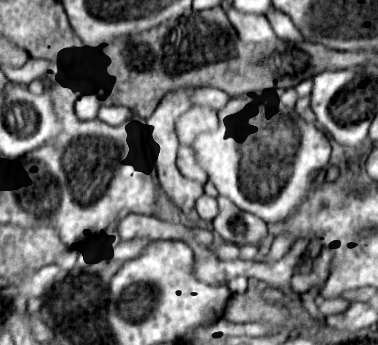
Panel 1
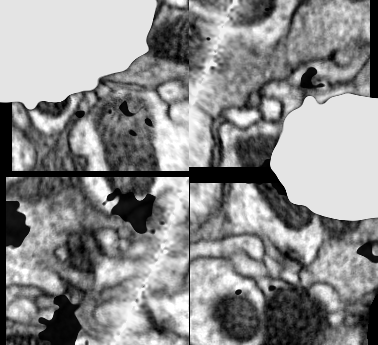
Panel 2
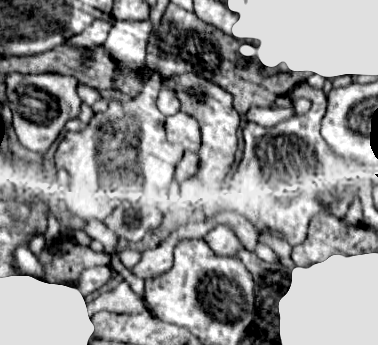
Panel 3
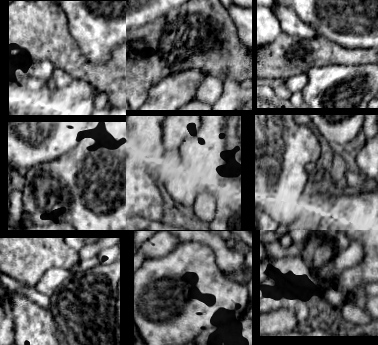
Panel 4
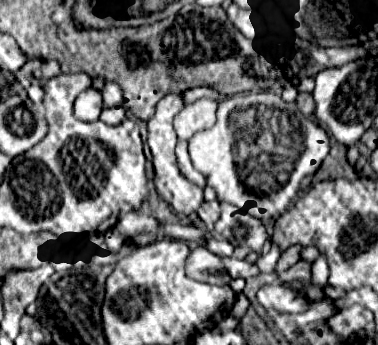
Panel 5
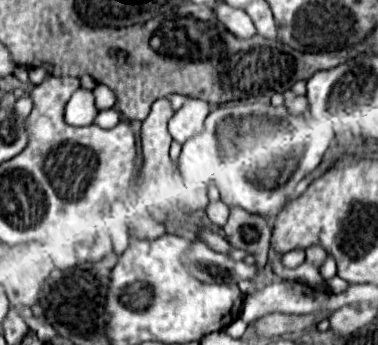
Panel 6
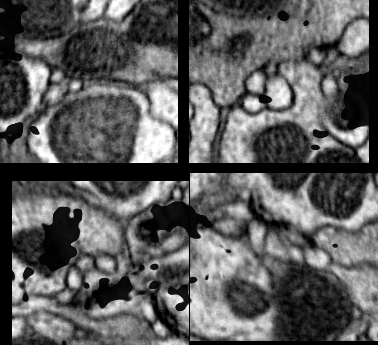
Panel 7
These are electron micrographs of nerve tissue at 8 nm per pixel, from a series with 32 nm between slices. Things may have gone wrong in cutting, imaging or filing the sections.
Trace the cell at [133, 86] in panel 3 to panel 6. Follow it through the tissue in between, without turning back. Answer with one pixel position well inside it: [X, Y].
[233, 18]

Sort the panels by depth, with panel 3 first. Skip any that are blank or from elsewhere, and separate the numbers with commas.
3, 4, 2, 1, 5, 7, 6

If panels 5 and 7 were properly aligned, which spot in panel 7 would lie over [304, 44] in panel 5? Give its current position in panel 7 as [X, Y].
[66, 35]

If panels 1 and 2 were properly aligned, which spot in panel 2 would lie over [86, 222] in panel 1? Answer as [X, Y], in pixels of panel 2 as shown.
[294, 242]

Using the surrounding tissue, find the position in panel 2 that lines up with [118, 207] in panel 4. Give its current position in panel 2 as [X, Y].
[281, 221]

